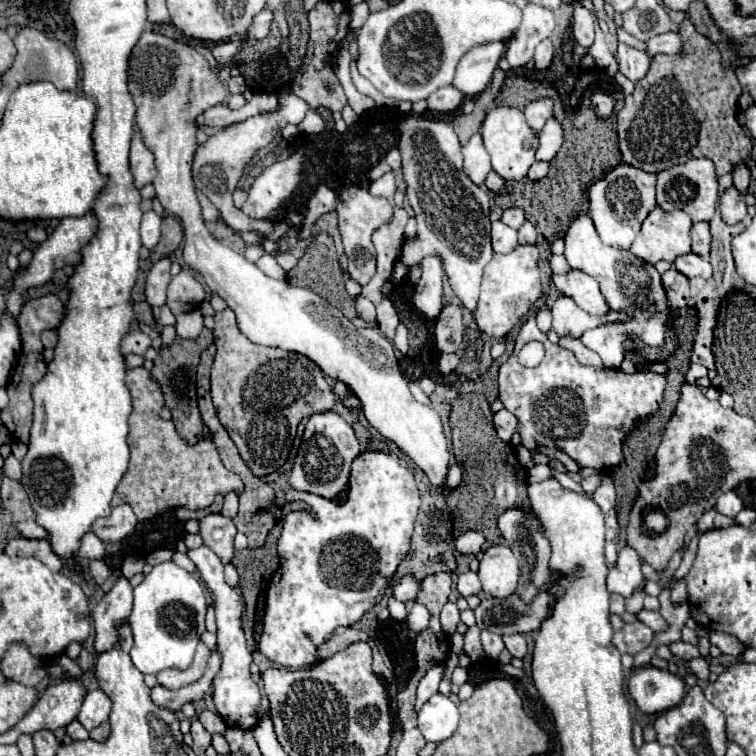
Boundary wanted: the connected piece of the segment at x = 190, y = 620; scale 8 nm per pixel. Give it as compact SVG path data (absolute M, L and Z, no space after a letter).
M173 561L159 563L153 567L149 575L133 589L133 611L129 615L129 627L133 631L133 649L131 649L131 659L135 667L141 673L159 673L163 669L187 669L193 661L195 647L205 631L205 611L207 611L207 599L205 599L205 589L201 581L187 573L185 569L177 567Z

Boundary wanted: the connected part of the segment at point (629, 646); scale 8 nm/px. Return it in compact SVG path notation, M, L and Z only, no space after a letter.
M637 621L637 623L627 623L621 631L615 631L613 645L621 653L637 655L639 651L643 651L653 641L653 637L655 637L655 631L645 627L641 621Z

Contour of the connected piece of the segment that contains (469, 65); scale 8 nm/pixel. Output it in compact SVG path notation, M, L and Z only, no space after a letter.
M489 43L471 49L463 55L463 59L457 65L453 85L463 91L463 95L479 95L487 83L491 81L491 75L499 63L499 59L505 53L505 43Z

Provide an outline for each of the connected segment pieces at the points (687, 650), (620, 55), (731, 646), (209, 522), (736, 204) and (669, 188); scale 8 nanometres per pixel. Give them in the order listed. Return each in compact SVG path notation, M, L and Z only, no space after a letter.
M685 641L671 643L671 651L673 651L673 655L675 655L675 657L681 657L681 659L685 659L685 661L695 659L695 657L701 657L699 649L697 649L695 645L691 645L691 643L685 643Z
M619 43L617 51L615 51L615 59L619 63L619 73L623 73L633 83L641 81L647 75L649 63L651 63L651 59L645 51L633 49L633 47L623 45L623 43Z
M719 631L711 633L711 643L717 645L721 649L721 653L727 653L727 655L739 655L745 651L745 645L739 643L739 639L735 639L733 635L727 635L727 633L719 633Z
M207 515L201 523L199 535L203 537L203 543L211 547L223 563L229 563L233 559L233 537L237 533L233 519L225 515Z
M727 189L723 195L721 195L721 217L725 223L729 225L735 225L739 221L745 219L747 215L747 205L745 205L745 197L735 189Z
M689 159L683 165L675 165L667 171L657 173L657 205L663 211L681 209L691 215L693 221L709 221L719 203L719 183L715 165L711 159Z

